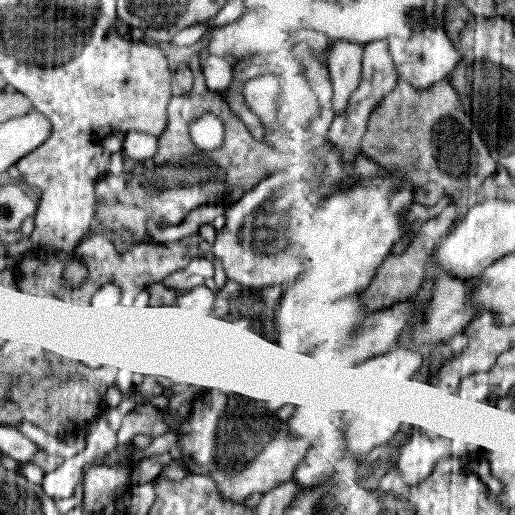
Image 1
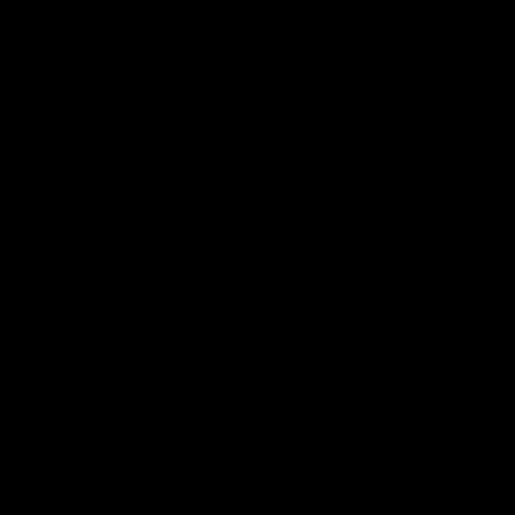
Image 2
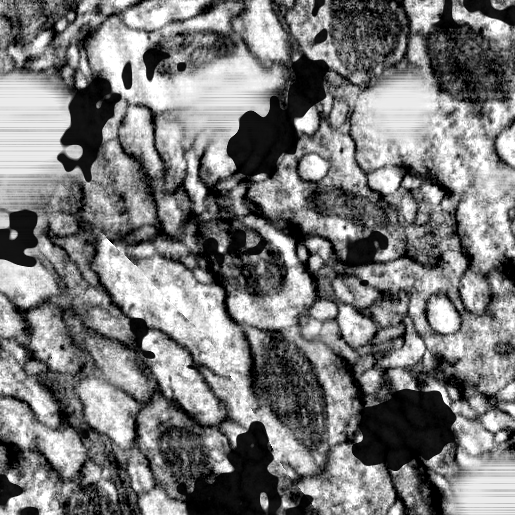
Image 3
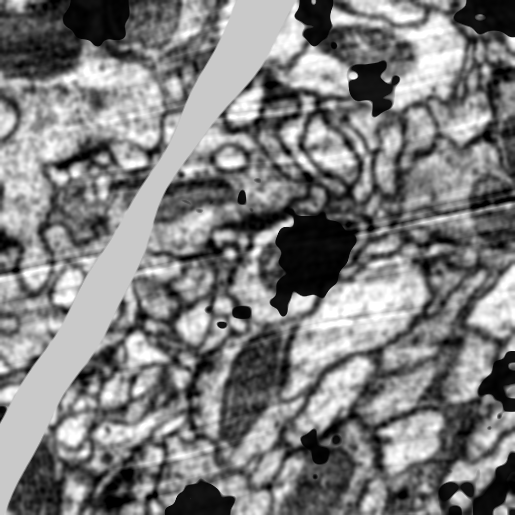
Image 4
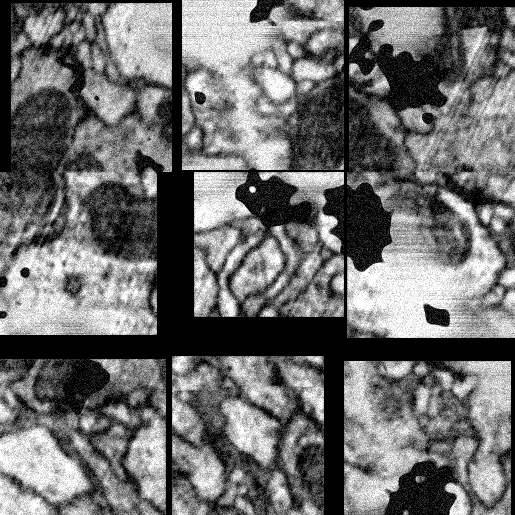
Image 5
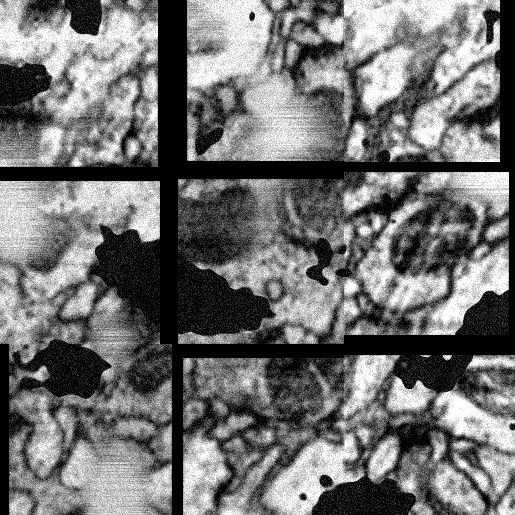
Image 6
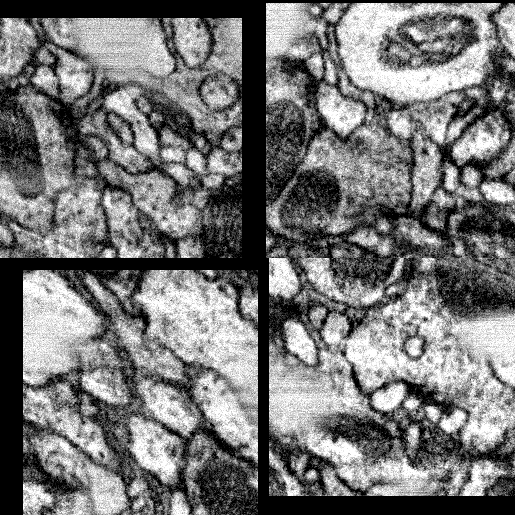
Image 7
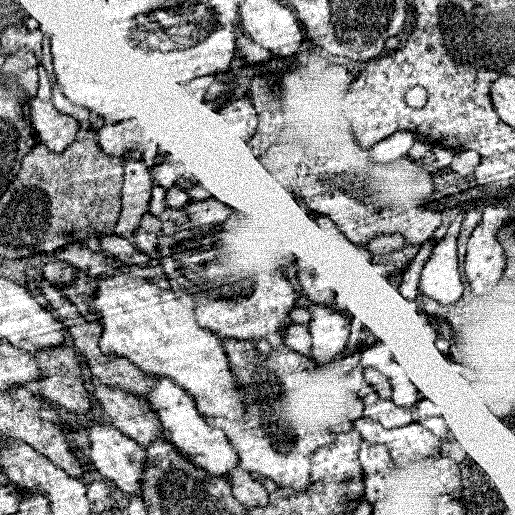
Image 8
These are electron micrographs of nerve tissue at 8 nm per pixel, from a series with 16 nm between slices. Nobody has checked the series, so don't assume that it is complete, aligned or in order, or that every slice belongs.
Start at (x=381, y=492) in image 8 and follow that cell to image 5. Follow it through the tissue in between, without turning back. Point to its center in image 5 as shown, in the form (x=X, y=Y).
(x=226, y=133)

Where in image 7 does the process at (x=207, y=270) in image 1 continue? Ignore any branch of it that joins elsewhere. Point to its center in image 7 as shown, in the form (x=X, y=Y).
(x=40, y=55)

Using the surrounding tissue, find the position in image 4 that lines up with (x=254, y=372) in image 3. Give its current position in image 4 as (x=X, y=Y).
(x=287, y=363)

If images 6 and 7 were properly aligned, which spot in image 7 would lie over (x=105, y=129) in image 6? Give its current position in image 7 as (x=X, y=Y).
(x=135, y=239)

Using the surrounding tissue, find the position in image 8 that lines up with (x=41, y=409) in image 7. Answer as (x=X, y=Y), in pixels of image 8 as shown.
(x=0, y=414)

